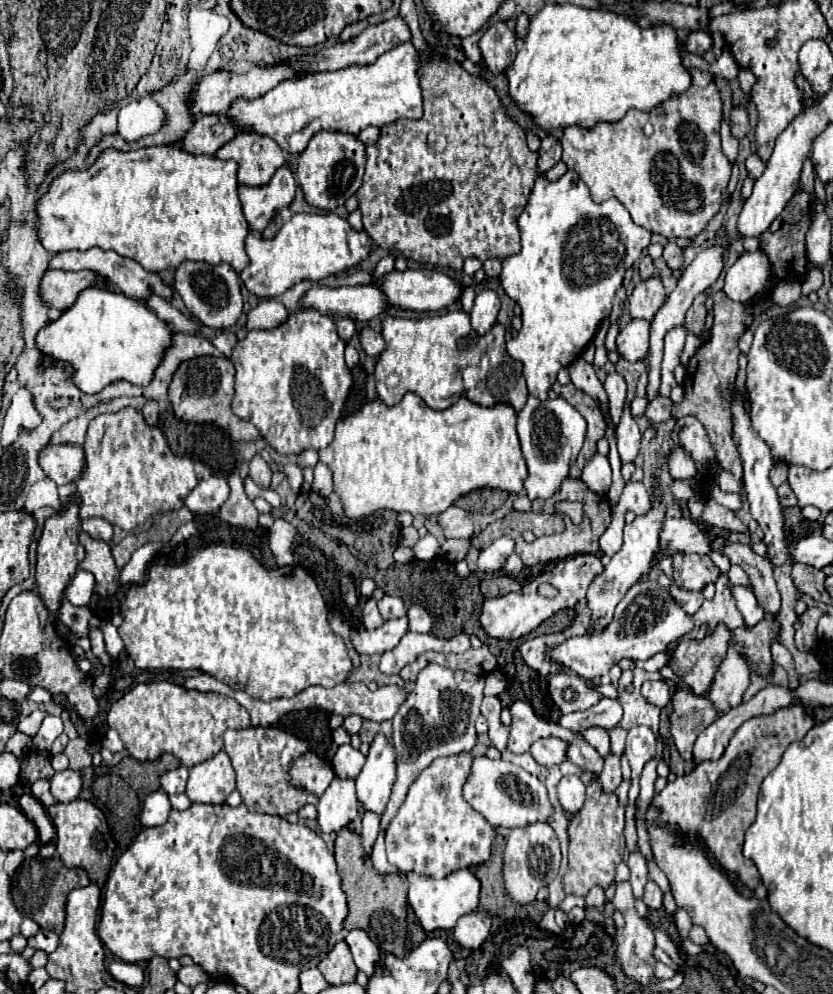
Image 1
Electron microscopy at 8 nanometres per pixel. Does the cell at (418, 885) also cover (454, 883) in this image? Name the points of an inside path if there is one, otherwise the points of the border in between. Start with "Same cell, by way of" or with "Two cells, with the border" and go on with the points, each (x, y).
Same cell, by way of (437, 896)

